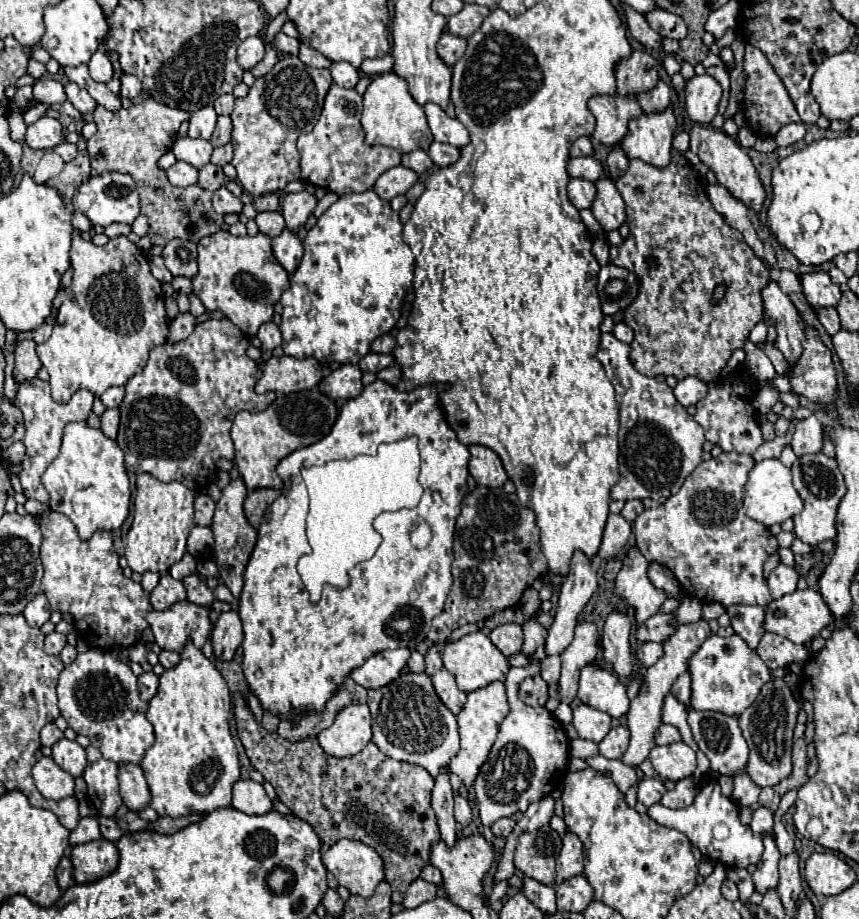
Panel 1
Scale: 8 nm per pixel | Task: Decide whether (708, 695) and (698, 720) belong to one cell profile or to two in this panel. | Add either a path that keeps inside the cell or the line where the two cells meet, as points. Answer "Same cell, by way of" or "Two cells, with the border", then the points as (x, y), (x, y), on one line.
Two cells, with the border (689, 708), (696, 709), (697, 711), (716, 711), (719, 713), (725, 713), (725, 715), (732, 715), (738, 717)

